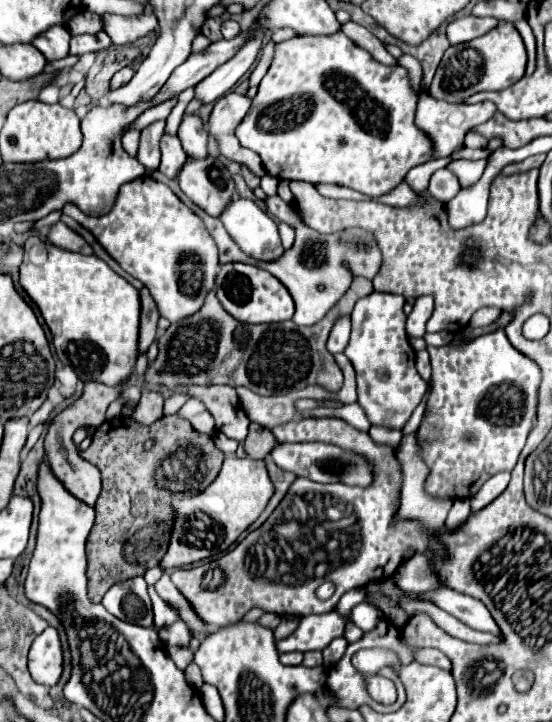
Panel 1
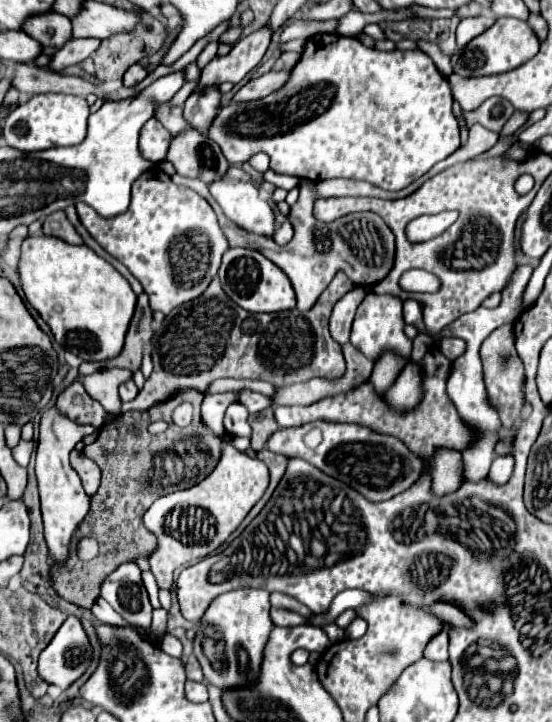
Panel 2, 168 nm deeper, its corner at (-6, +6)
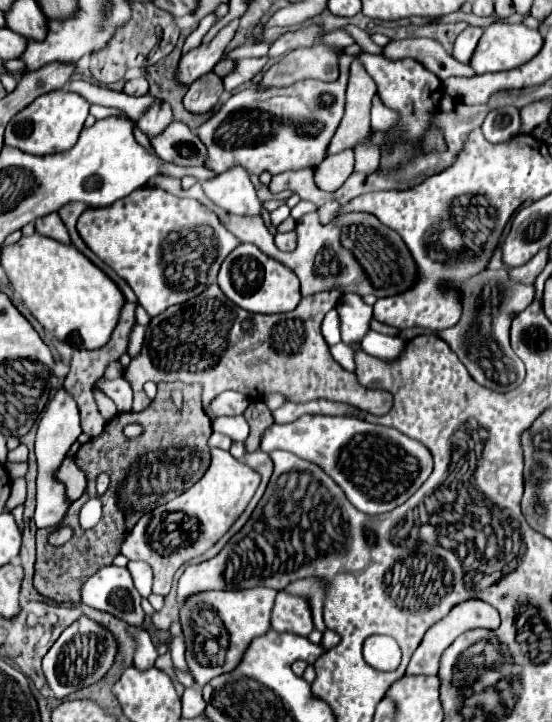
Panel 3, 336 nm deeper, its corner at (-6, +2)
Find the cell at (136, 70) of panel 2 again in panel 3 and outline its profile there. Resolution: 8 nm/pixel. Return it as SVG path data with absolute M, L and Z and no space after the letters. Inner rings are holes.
M138 78L138 80L128 80L124 86L124 94L128 96L144 96L148 92L148 82L146 78Z

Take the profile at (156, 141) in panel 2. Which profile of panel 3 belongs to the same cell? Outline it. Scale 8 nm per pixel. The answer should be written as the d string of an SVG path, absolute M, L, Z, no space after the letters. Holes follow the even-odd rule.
M154 100L150 104L150 108L146 110L146 114L136 124L138 124L138 128L148 138L152 138L154 134L162 132L162 128L166 128L170 122L172 122L172 110L170 110L170 106L166 102L158 104L158 100Z

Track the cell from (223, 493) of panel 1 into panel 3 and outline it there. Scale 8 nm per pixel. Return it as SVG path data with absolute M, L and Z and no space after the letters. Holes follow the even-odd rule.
M212 448L212 462L210 462L210 468L206 470L206 474L190 490L186 490L184 494L174 498L172 502L158 508L158 516L166 514L166 512L168 514L182 512L184 516L188 516L188 518L182 520L182 546L166 546L164 552L152 552L150 544L146 540L146 528L150 524L152 514L146 514L126 534L126 538L124 538L122 546L120 546L120 552L128 560L146 560L154 570L154 588L152 588L152 592L160 594L160 596L166 596L170 592L170 584L172 584L172 578L174 578L176 570L184 562L204 554L210 546L214 546L226 534L226 530L236 522L236 518L248 506L248 502L254 496L258 484L260 484L260 474L258 472L254 472L246 464L238 462L236 458L232 458L230 452L224 452L220 448Z

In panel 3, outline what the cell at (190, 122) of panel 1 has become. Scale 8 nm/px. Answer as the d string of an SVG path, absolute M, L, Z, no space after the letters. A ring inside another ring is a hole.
M208 72L188 86L186 96L184 96L184 108L194 114L210 112L216 106L218 96L222 92L224 92L222 78L214 72Z

